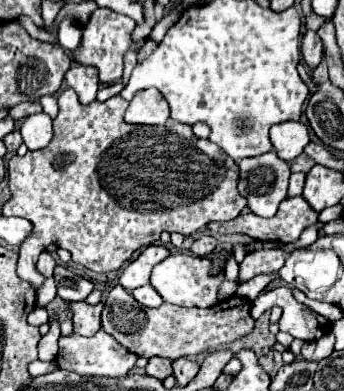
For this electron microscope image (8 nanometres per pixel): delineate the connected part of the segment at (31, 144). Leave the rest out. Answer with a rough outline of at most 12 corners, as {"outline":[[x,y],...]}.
{"outline":[[28,116],[20,130],[28,150],[52,140],[52,118]]}

